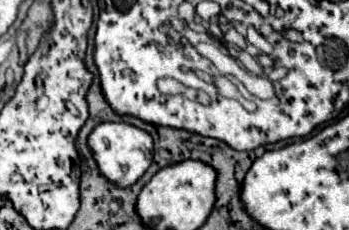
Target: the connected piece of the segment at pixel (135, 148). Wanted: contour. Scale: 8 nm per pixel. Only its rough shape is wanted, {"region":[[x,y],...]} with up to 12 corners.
{"region":[[129,123],[89,135],[101,175],[133,185],[153,161],[153,137]]}

